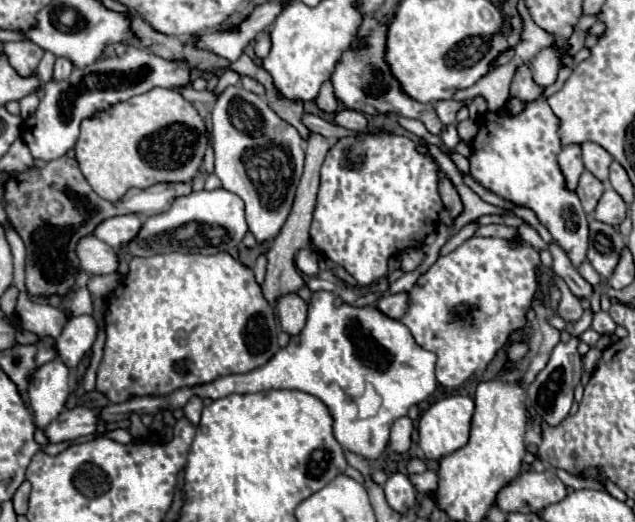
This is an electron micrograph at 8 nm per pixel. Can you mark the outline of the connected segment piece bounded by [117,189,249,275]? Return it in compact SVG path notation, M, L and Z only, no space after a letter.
M213 189L213 191L191 191L185 197L177 197L169 211L145 217L141 231L135 239L119 247L119 275L129 271L129 257L151 257L163 253L207 253L213 255L217 251L235 251L237 245L243 241L247 233L245 221L245 207L243 201L229 193L227 189Z

